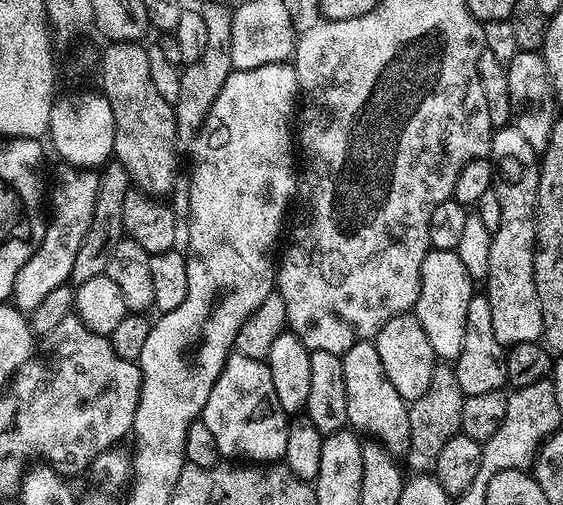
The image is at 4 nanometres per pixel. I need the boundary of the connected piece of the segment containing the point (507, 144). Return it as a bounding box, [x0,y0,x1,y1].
[483,124,545,347]

